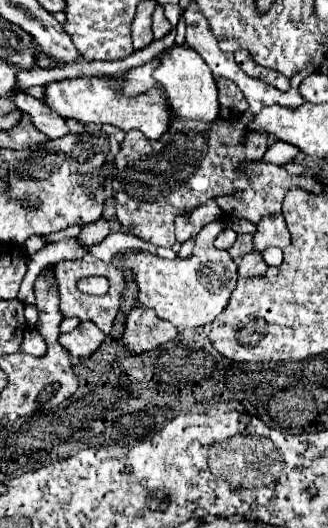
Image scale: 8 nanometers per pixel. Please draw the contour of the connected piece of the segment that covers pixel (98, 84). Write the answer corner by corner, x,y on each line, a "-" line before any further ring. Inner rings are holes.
80,77
56,81
46,85
46,103
64,119
76,119
80,123
110,123
120,127
122,131
138,129
148,139
160,139
168,131
168,123
172,121
166,91
156,85
142,95
126,97
120,93
120,87
122,81
116,77

